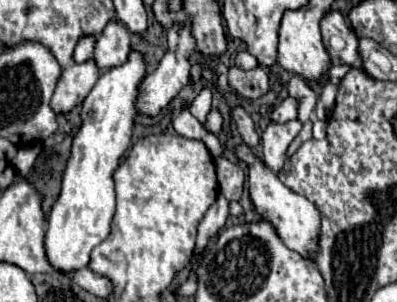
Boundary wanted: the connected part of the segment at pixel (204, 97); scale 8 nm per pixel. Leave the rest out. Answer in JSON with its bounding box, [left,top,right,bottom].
[189,89,211,125]

